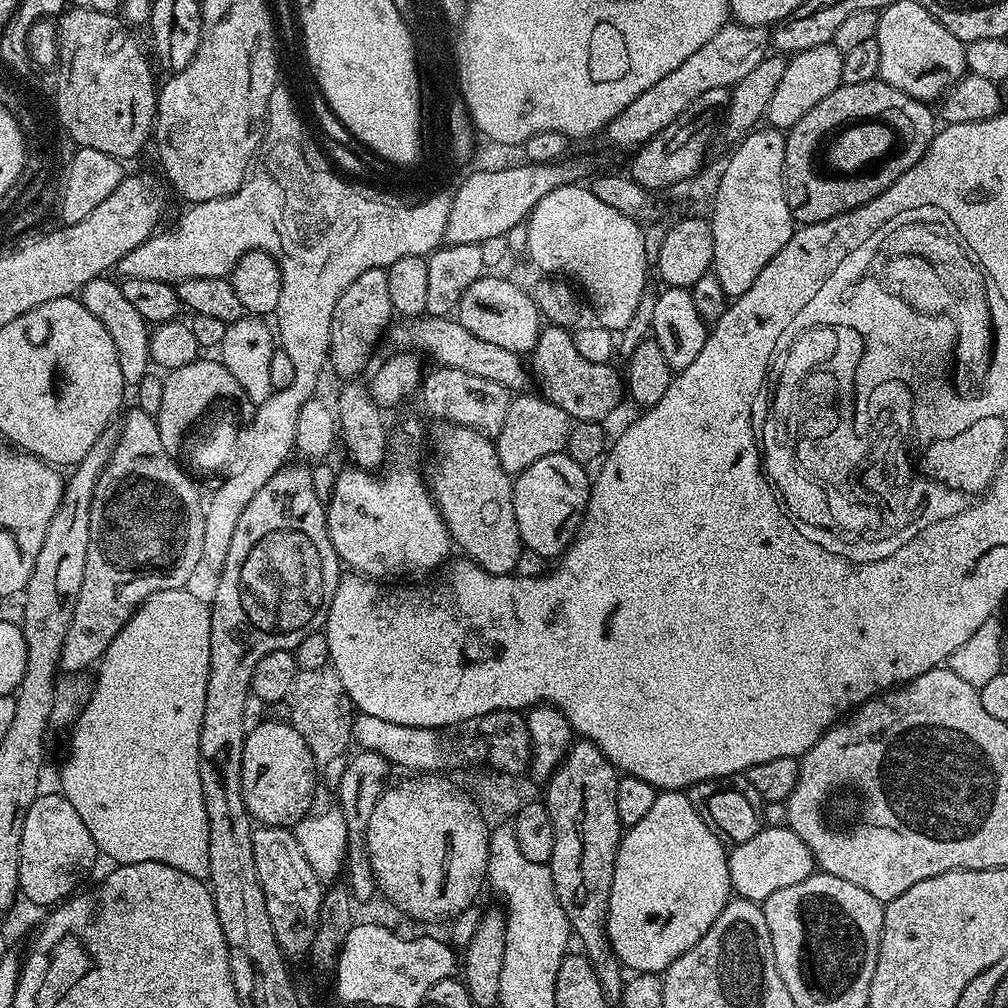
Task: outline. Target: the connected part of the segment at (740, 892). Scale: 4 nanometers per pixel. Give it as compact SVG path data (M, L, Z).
M761 827L754 838L735 845L728 852L728 869L733 893L741 900L754 900L762 902L774 890L786 890L786 886L794 886L794 882L802 882L814 871L812 852L794 834L792 829Z

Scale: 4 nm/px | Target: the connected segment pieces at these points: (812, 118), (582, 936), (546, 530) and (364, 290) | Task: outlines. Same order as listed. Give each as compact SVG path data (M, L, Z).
M879 78L870 82L858 82L857 84L841 83L840 87L834 90L834 94L822 98L822 102L818 102L818 106L814 106L814 110L810 110L810 114L806 114L793 128L787 129L786 132L784 193L786 194L786 202L790 206L793 221L800 226L826 222L838 214L846 214L850 210L878 198L878 194L882 194L887 188L894 186L894 182L898 182L898 178L902 178L902 174L906 174L906 170L910 170L910 166L914 166L929 152L930 142L936 137L938 120L933 109L931 112L928 108L931 107L925 101L910 98L902 90L894 90L894 86L890 86L885 80Z
M580 738L569 747L564 760L556 767L555 774L546 782L546 788L550 822L554 822L554 854L550 861L554 890L558 894L558 902L562 902L562 910L566 910L566 918L575 939L584 943L583 951L592 961L598 982L602 982L602 994L606 994L609 1005L616 1006L619 1005L626 983L625 969L613 952L612 945L608 943L608 903L614 882L616 851L620 848L622 835L617 805L618 773L616 767L602 754L602 750L598 750L598 746Z
M567 451L558 454L546 454L546 458L538 458L534 466L526 466L514 480L512 497L514 498L514 518L518 518L518 534L521 545L546 558L559 558L576 539L576 533L584 522L584 511L588 508L588 499L592 493L590 472L585 465L574 462Z
M383 268L366 270L358 274L358 278L354 278L354 282L346 286L346 290L342 290L342 298L338 298L338 306L334 306L328 347L328 364L337 377L338 375L348 376L344 378L359 377L356 375L371 362L376 343L383 338L388 323L394 320L387 277L387 271Z

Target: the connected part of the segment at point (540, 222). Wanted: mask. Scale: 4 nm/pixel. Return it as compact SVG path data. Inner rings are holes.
M579 183L564 184L546 194L546 198L532 208L532 214L526 221L526 256L544 274L567 278L581 289L584 287L592 299L598 323L614 334L620 334L629 325L646 291L647 284L644 283L648 280L650 261L643 241L644 228L636 225L639 223L633 217L594 198L591 187L580 187Z

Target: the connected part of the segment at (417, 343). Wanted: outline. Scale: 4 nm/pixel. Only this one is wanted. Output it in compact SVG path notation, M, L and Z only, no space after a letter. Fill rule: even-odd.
M425 315L411 321L409 328L404 328L400 336L408 344L413 344L417 353L429 356L442 368L466 370L466 374L478 374L478 378L490 378L490 382L498 382L512 394L524 394L529 391L530 368L525 357L518 352L502 350L502 346L482 342L475 334L470 334L466 326L460 324L459 319L447 316Z

